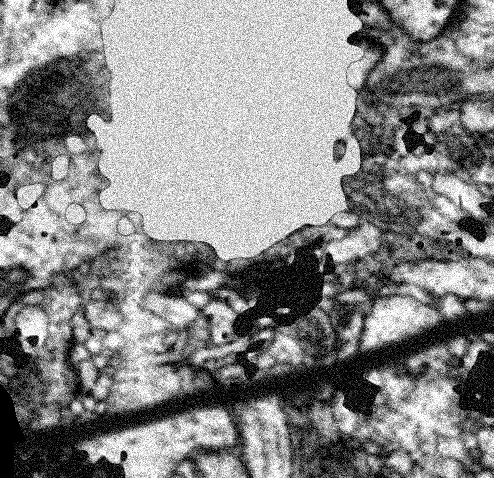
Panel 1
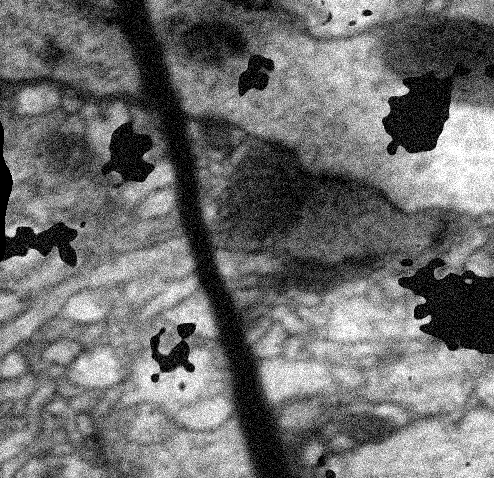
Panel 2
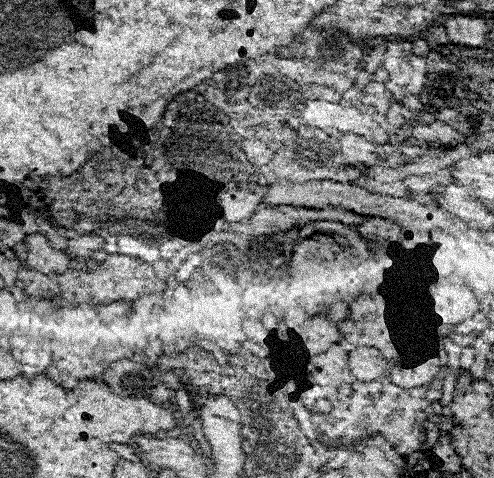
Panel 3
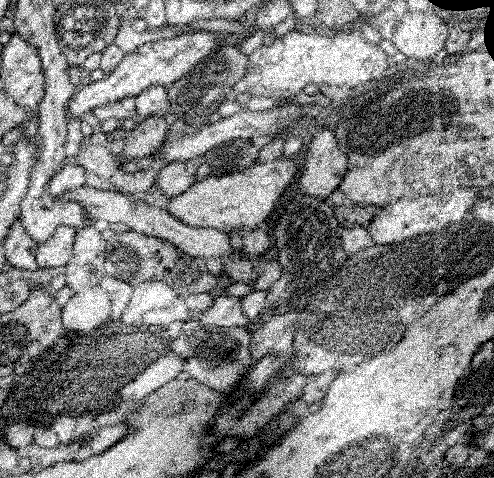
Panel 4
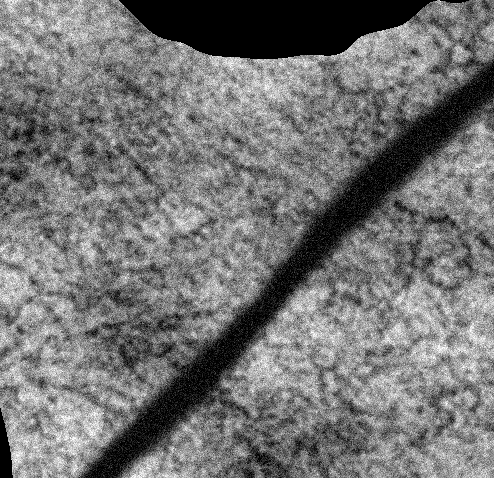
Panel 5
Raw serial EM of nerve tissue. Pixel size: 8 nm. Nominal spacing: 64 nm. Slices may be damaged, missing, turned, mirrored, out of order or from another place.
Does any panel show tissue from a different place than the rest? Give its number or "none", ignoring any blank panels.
4

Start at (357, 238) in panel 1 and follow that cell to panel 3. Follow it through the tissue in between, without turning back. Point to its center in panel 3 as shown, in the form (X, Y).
(237, 205)

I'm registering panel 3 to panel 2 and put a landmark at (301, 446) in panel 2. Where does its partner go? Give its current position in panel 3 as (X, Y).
(193, 389)

